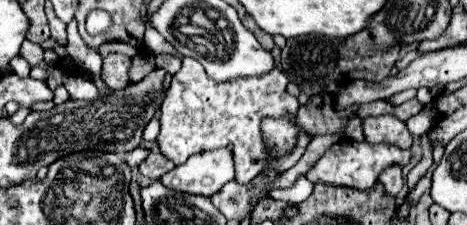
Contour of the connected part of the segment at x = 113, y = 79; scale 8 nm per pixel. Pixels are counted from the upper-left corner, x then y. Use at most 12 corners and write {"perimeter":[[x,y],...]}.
{"perimeter":[[124,54],[104,58],[102,80],[120,90],[128,80],[130,58]]}

